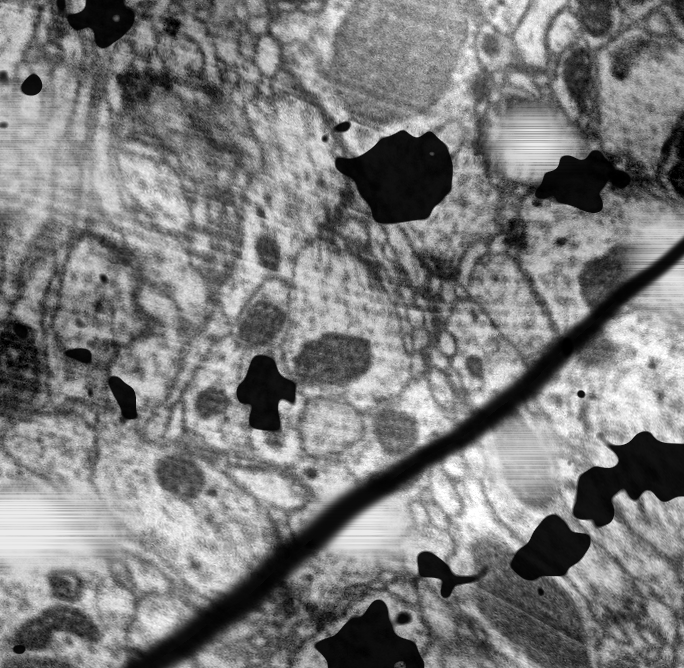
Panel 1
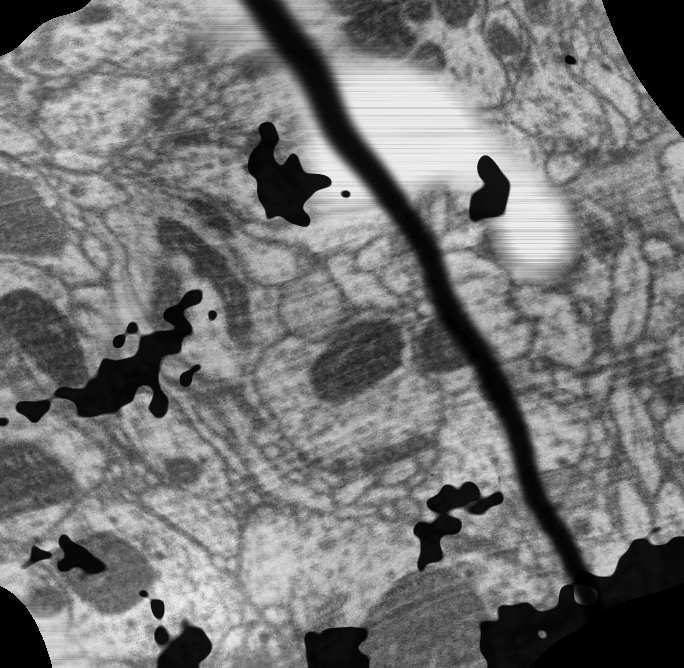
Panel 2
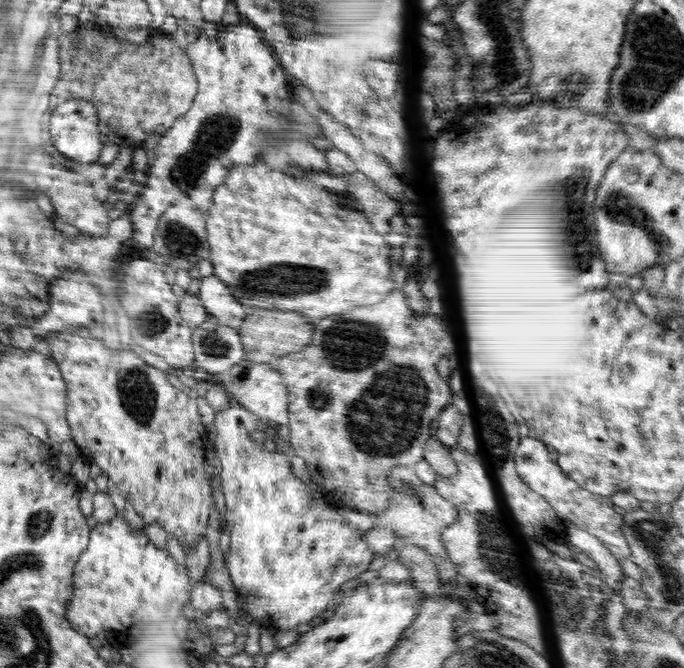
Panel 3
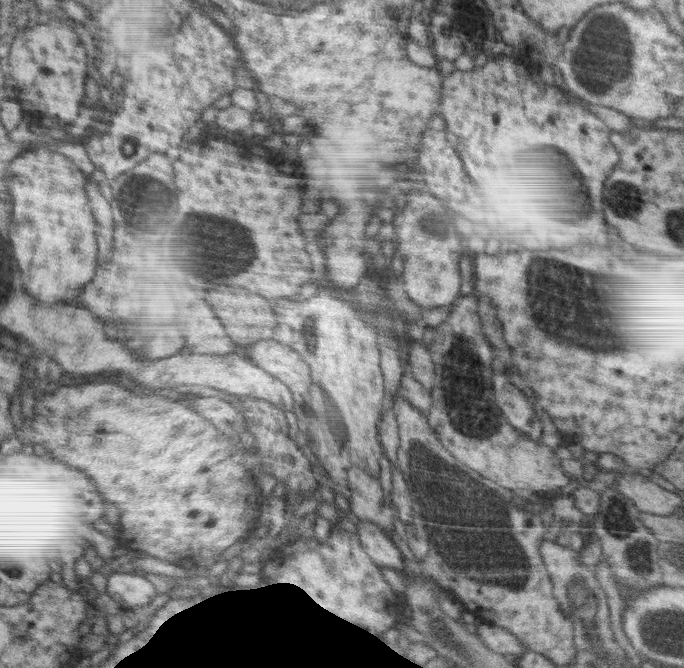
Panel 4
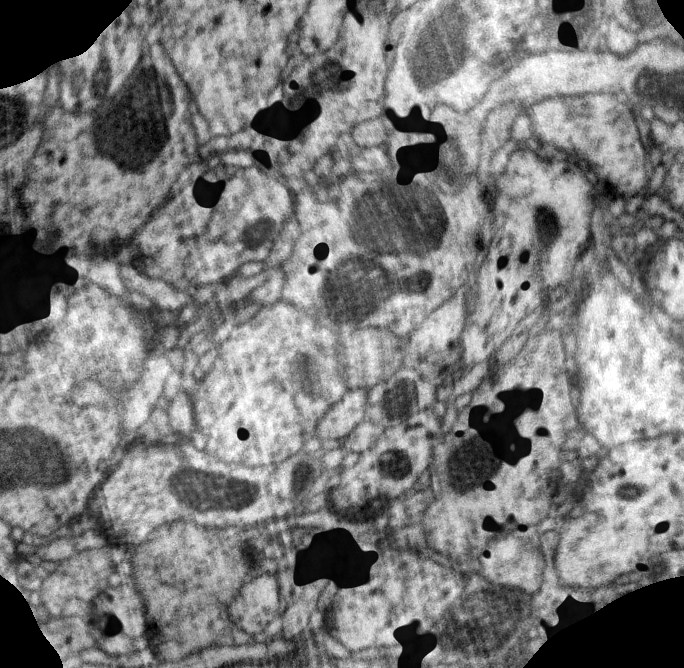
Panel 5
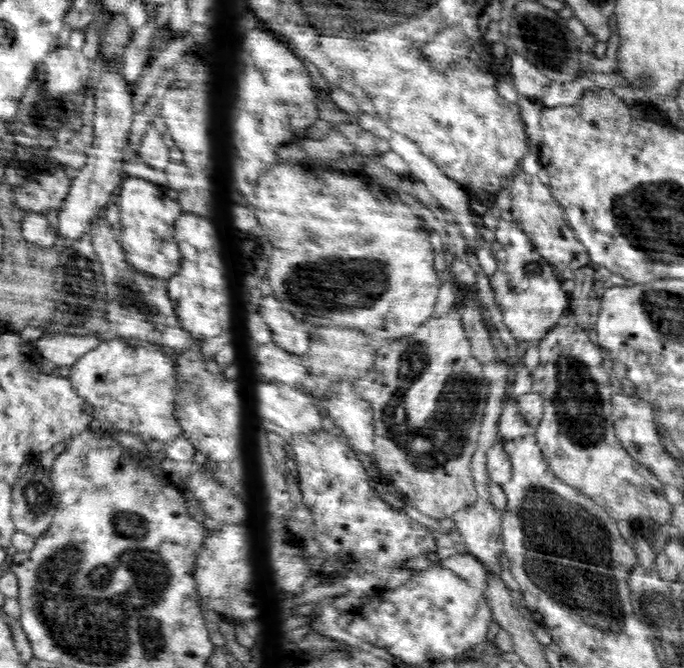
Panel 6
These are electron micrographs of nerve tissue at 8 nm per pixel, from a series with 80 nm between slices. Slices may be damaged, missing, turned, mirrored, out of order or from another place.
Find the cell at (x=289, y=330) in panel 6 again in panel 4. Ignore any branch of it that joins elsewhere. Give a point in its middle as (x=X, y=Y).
(x=206, y=334)

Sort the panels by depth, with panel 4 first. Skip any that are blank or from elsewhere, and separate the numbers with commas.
4, 2, 6, 1, 3, 5

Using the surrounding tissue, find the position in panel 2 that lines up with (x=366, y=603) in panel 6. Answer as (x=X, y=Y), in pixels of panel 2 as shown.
(x=165, y=105)

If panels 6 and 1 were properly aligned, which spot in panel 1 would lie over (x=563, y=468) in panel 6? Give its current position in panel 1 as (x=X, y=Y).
(x=517, y=523)

